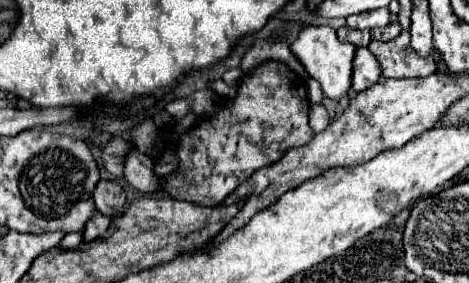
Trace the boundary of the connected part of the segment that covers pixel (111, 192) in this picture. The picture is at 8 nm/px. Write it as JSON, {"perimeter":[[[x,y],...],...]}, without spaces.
{"perimeter":[[[101,180],[93,192],[93,200],[95,200],[97,210],[109,218],[121,216],[127,204],[123,188],[113,180]]]}

